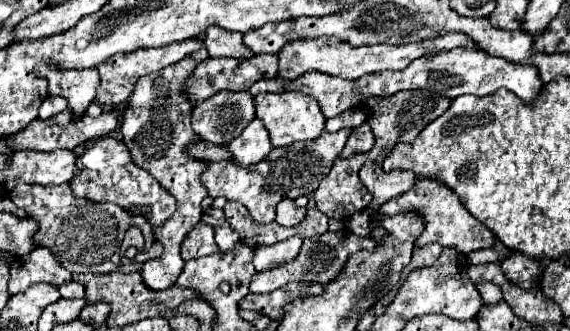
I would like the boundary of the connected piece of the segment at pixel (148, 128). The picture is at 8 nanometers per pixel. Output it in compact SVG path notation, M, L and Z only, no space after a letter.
M202 48L190 54L188 58L168 68L162 68L160 72L142 76L134 86L134 92L126 104L126 110L122 112L122 124L120 124L122 142L130 150L134 164L150 172L178 202L176 214L168 218L164 226L154 228L154 238L164 244L162 256L144 262L144 268L142 268L142 278L146 286L152 290L166 290L176 284L176 278L184 268L184 260L180 256L182 238L192 228L192 224L200 220L202 216L200 202L204 196L208 196L208 192L200 182L200 174L208 168L208 164L204 164L204 160L192 160L192 156L184 152L184 148L188 148L192 140L200 140L200 138L196 138L196 132L192 132L192 126L190 126L192 102L184 96L184 90L182 90L184 80L194 72L196 64L200 64L206 58L210 56L206 48Z

